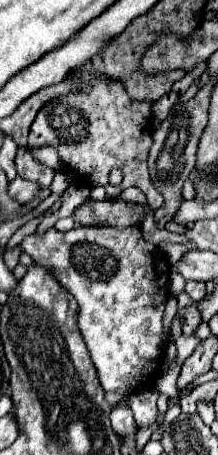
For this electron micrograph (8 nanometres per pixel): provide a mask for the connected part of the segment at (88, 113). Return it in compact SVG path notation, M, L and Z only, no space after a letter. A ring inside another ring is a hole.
M86 70L74 72L68 78L72 80L74 90L70 94L58 96L58 100L50 100L48 104L44 104L44 108L40 108L30 128L28 144L32 148L46 144L54 146L60 152L62 162L68 164L68 168L80 180L88 182L90 186L104 186L108 196L116 196L122 190L136 186L146 194L148 206L152 210L160 208L160 204L164 204L164 198L156 192L156 188L152 188L148 176L148 148L152 144L152 138L144 142L144 124L150 116L152 104L134 102L120 82L104 80ZM112 168L122 170L124 180L120 186L110 184Z

